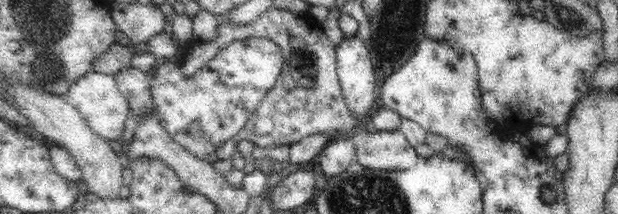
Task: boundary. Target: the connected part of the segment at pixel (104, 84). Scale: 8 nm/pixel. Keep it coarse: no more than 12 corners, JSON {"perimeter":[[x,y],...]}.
{"perimeter":[[92,70],[64,99],[98,136],[121,138],[131,108],[114,75]]}

